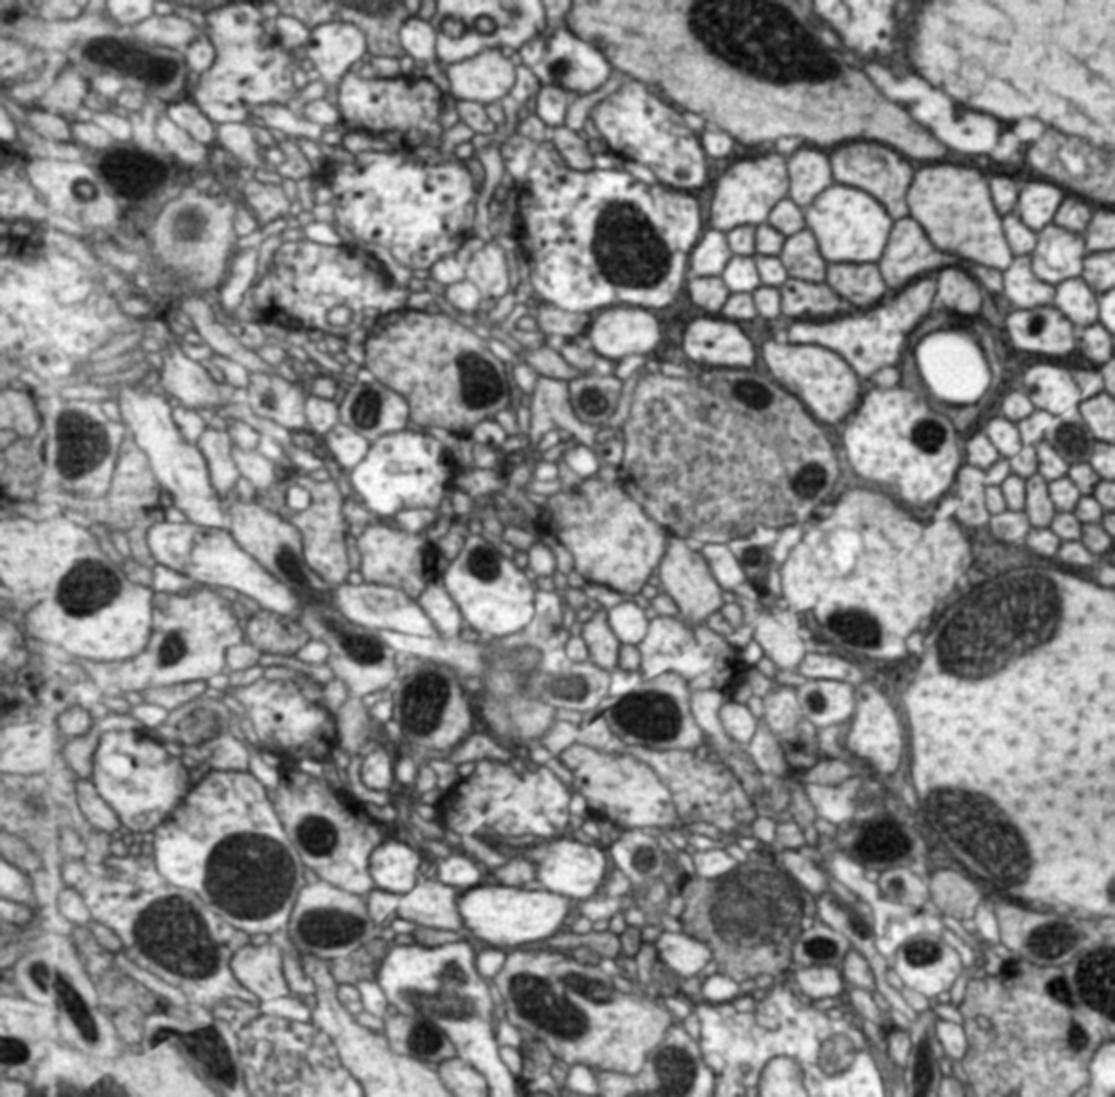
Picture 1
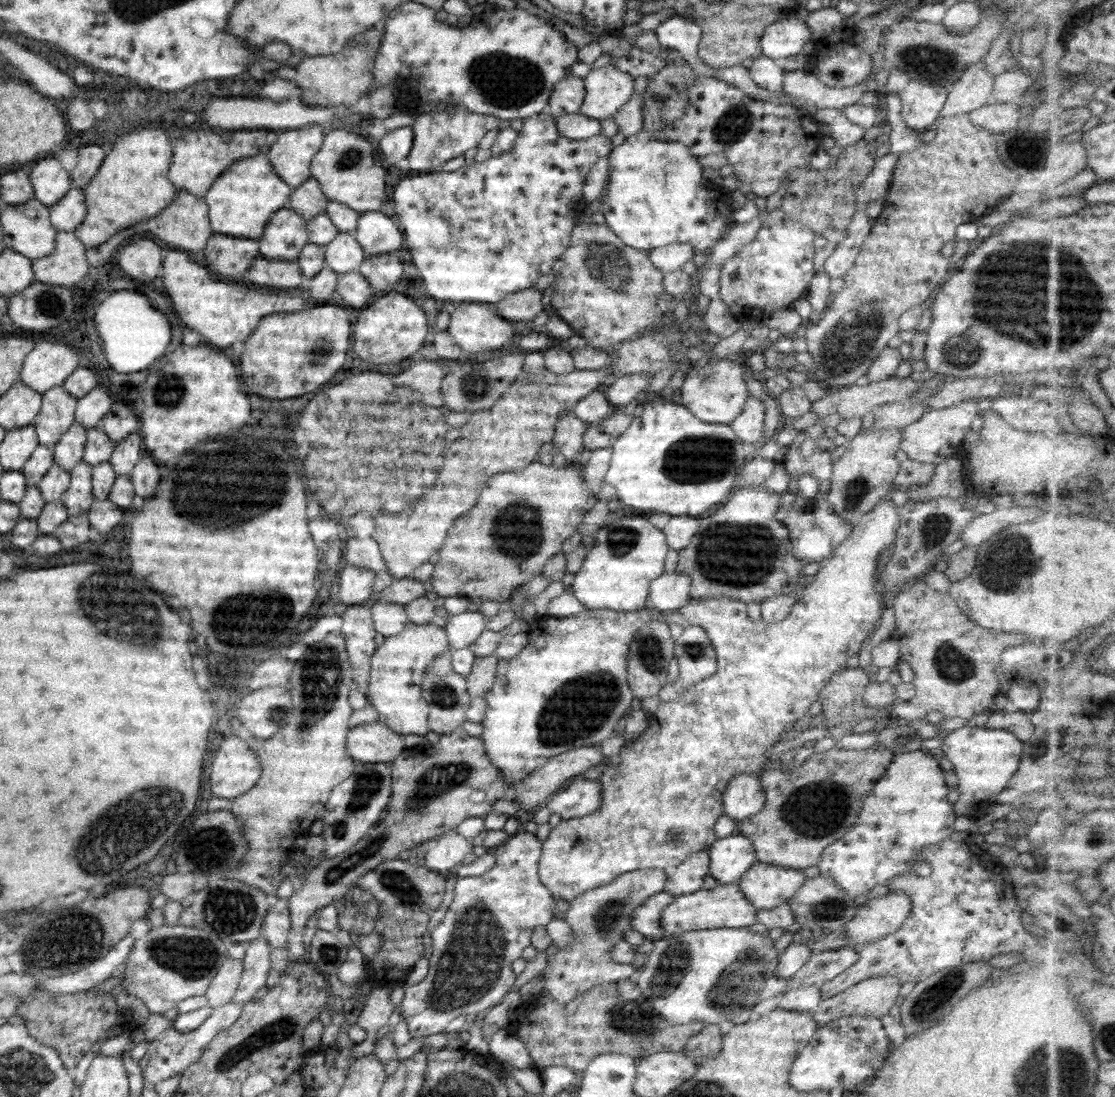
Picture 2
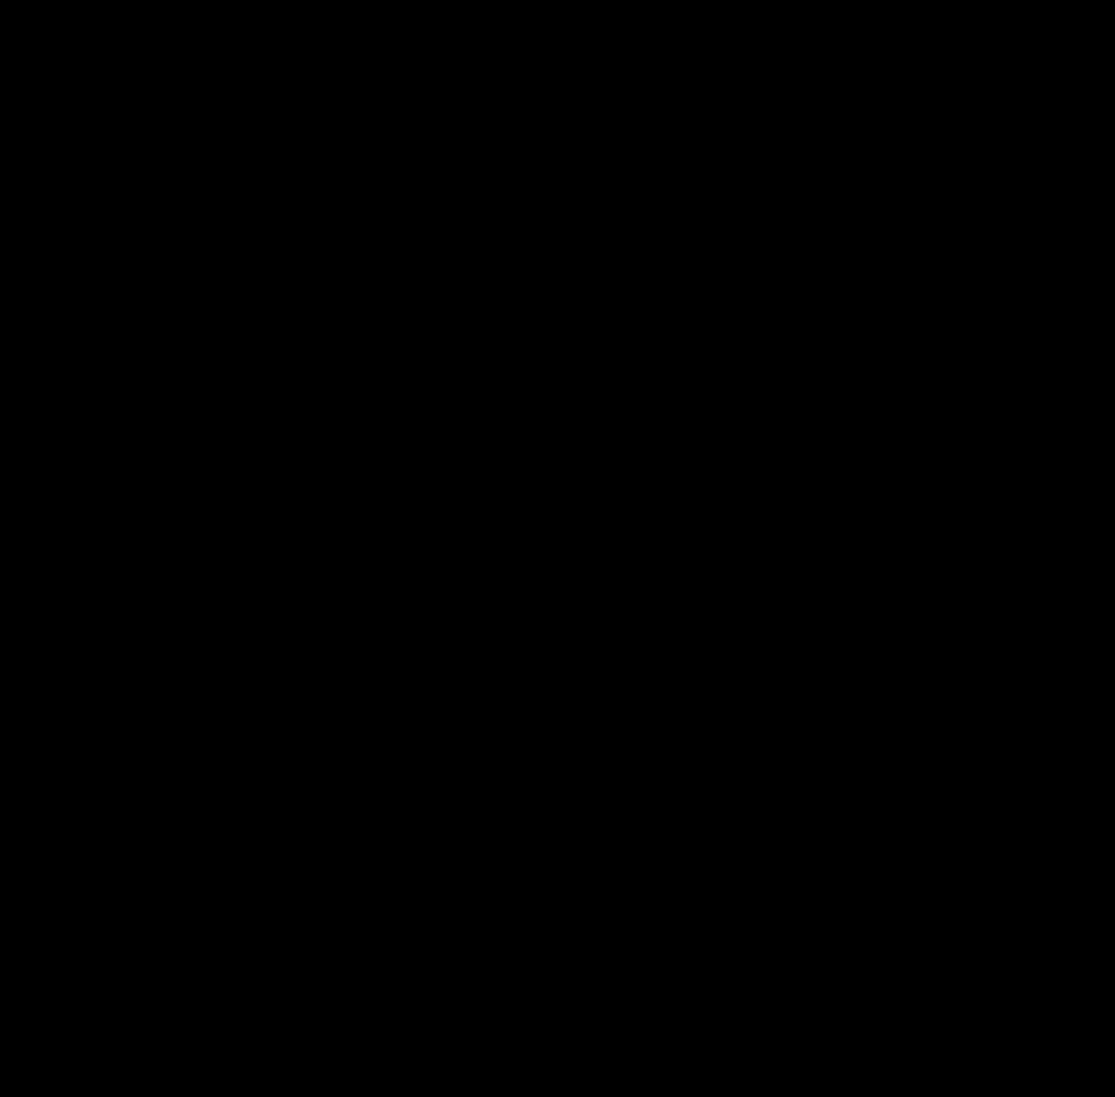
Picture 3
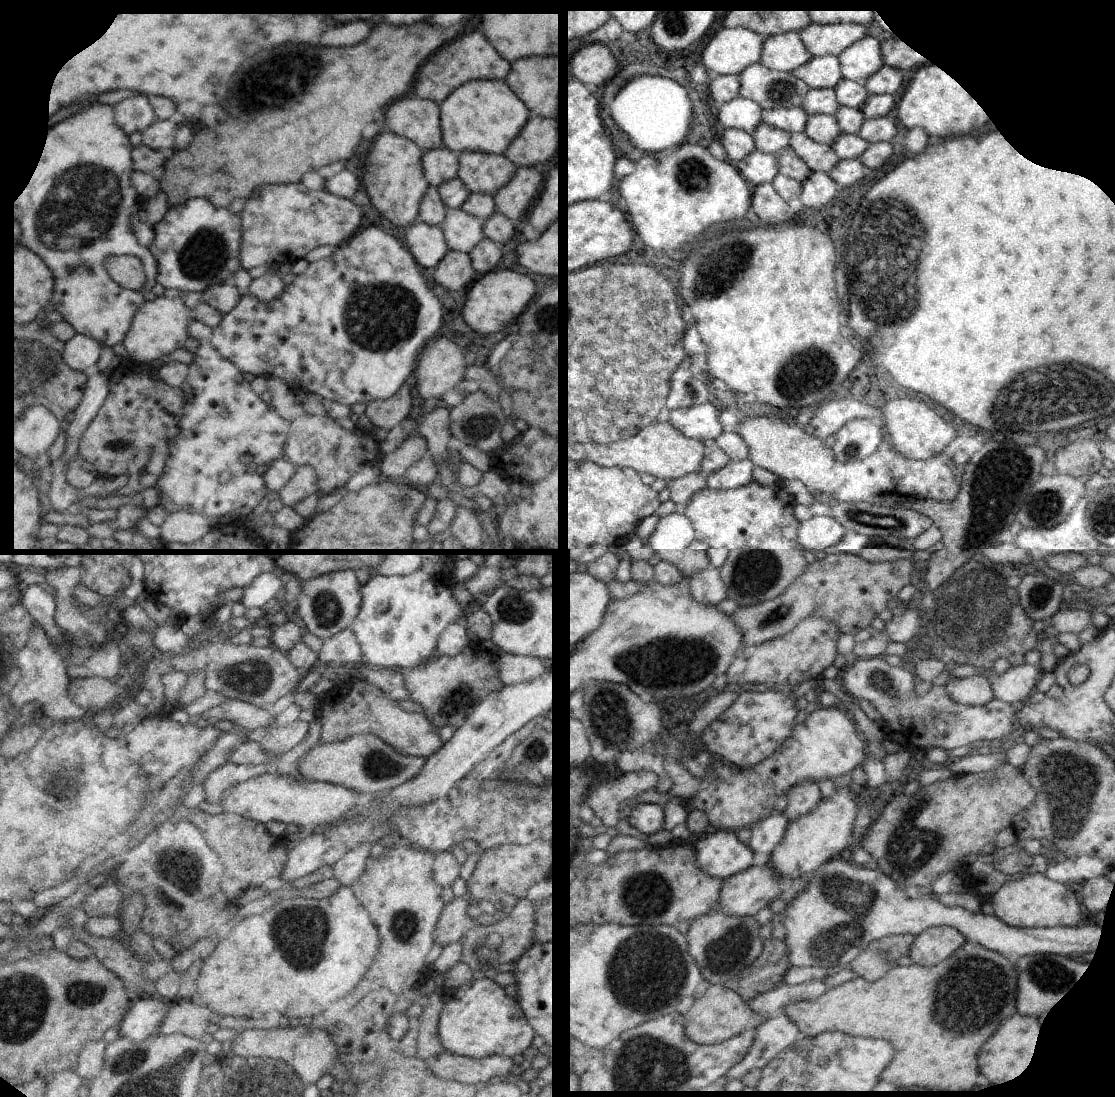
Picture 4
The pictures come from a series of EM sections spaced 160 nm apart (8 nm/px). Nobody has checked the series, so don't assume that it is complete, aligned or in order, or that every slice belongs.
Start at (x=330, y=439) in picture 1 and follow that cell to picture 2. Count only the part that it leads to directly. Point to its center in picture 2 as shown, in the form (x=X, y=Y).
(x=747, y=426)

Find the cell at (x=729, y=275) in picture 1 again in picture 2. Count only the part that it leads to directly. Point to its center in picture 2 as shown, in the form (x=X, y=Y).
(x=341, y=253)

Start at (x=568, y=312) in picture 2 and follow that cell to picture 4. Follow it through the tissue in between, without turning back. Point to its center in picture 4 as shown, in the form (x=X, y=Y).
(x=338, y=453)

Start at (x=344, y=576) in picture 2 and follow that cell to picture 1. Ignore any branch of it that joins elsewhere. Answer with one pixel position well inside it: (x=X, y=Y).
(x=730, y=574)

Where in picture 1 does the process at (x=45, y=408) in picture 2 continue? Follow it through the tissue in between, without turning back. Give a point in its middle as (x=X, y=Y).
(x=1064, y=427)

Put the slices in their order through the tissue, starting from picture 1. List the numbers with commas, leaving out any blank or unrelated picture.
1, 4, 2

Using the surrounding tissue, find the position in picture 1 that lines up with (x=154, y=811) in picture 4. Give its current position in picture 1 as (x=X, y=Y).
(x=104, y=390)

